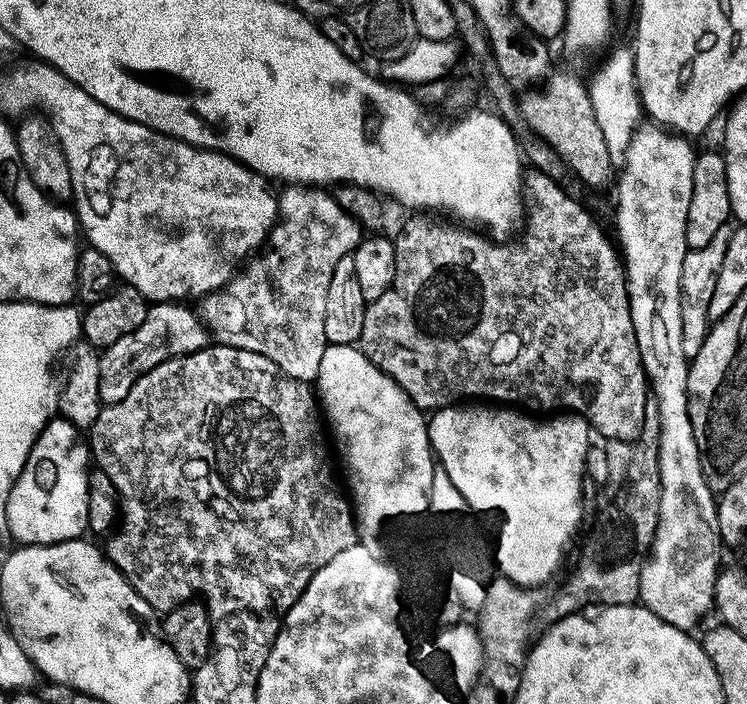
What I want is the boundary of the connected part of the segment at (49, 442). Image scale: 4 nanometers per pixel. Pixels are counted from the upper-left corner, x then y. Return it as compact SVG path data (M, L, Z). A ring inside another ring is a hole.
M53 418L42 430L28 455L22 474L10 490L3 519L8 519L8 532L17 545L60 544L85 535L88 527L88 478L90 475L90 448L81 429L63 418Z

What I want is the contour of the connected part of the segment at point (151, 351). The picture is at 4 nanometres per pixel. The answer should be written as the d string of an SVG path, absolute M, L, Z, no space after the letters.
M184 302L153 303L146 314L146 322L142 322L142 326L138 326L138 330L118 338L118 342L114 342L110 347L99 353L100 377L98 378L98 390L100 391L100 399L104 404L122 402L122 398L126 398L126 394L130 394L130 386L134 386L134 382L138 382L138 378L142 374L146 374L154 366L166 362L170 357L185 356L191 352L197 352L200 348L209 347L210 333L207 327L202 323L201 317L193 309L192 313L187 308L188 306Z

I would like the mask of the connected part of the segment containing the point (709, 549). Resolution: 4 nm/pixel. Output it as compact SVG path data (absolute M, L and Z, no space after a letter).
M640 126L632 135L632 141L629 142L629 148L622 159L624 169L620 172L620 185L616 188L616 232L620 235L619 251L622 253L622 263L626 273L626 283L628 286L628 305L630 306L630 318L634 326L634 334L638 342L638 350L642 358L644 372L648 375L651 395L658 402L658 414L660 415L660 453L658 462L660 463L660 505L658 506L658 522L656 523L656 537L652 540L650 555L645 559L642 566L642 578L640 579L640 598L639 603L643 607L649 608L662 622L670 622L670 626L692 630L692 627L703 618L709 611L713 611L713 596L715 594L715 580L718 569L721 567L720 550L722 550L721 538L718 530L717 497L714 490L708 485L708 480L704 477L704 461L701 459L700 447L696 441L696 435L690 422L688 413L688 365L690 357L686 350L682 350L682 306L680 305L680 287L682 286L682 262L689 252L687 242L687 212L690 210L691 192L694 190L694 166L698 155L697 149L692 149L687 144L685 137L680 134L673 134L660 126L651 126L645 128Z

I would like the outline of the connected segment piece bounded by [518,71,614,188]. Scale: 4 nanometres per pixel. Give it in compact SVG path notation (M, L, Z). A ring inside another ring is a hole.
M553 71L537 88L525 91L518 100L520 115L540 139L560 156L565 169L596 188L608 180L614 161L608 156L606 140L599 129L589 89L572 72Z

